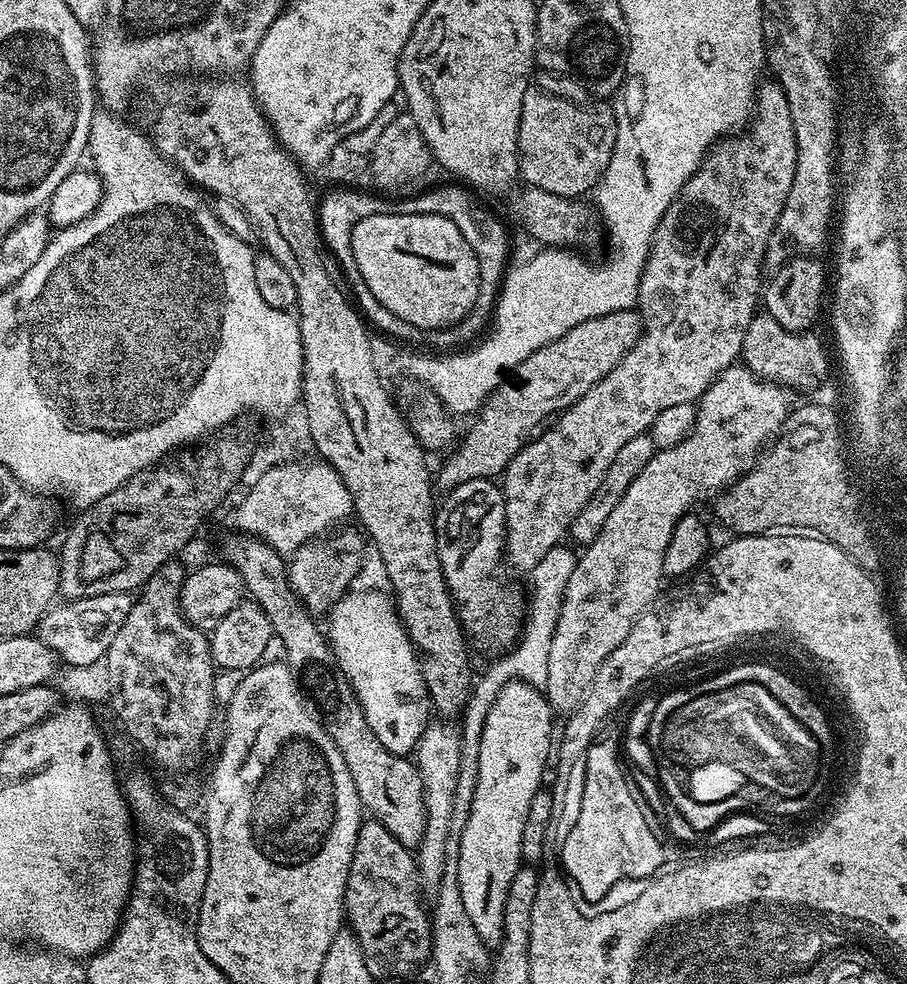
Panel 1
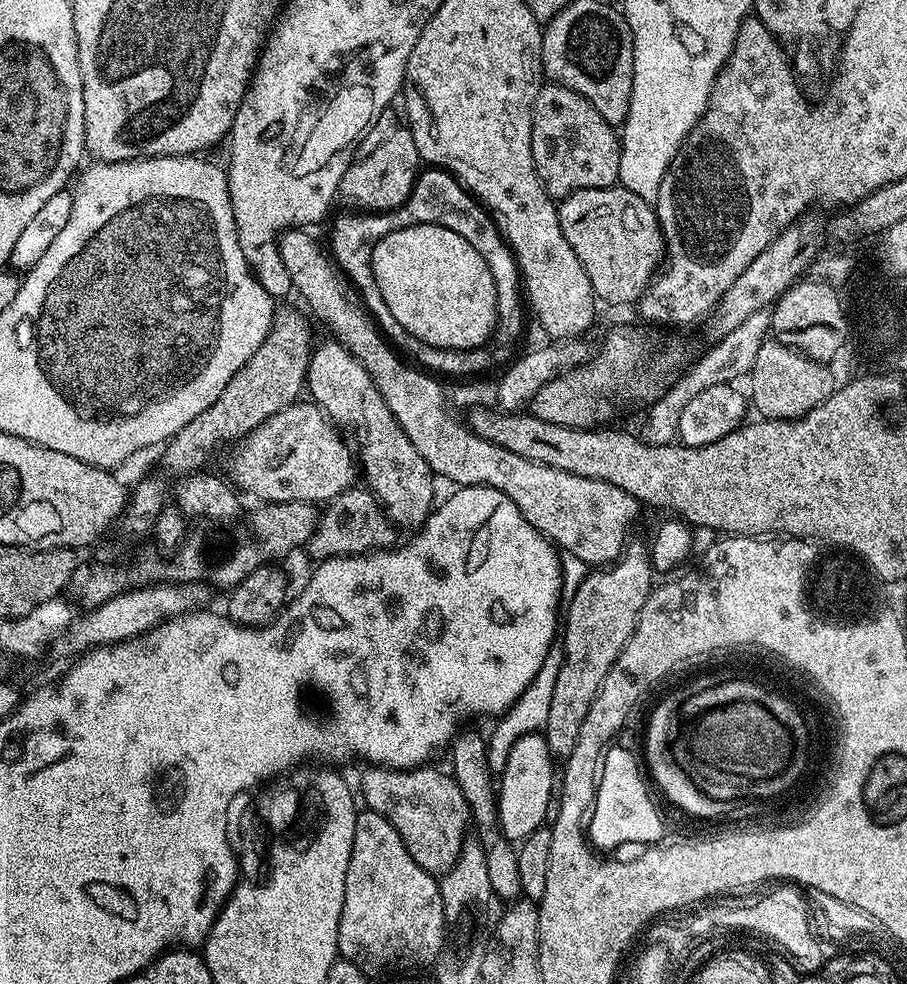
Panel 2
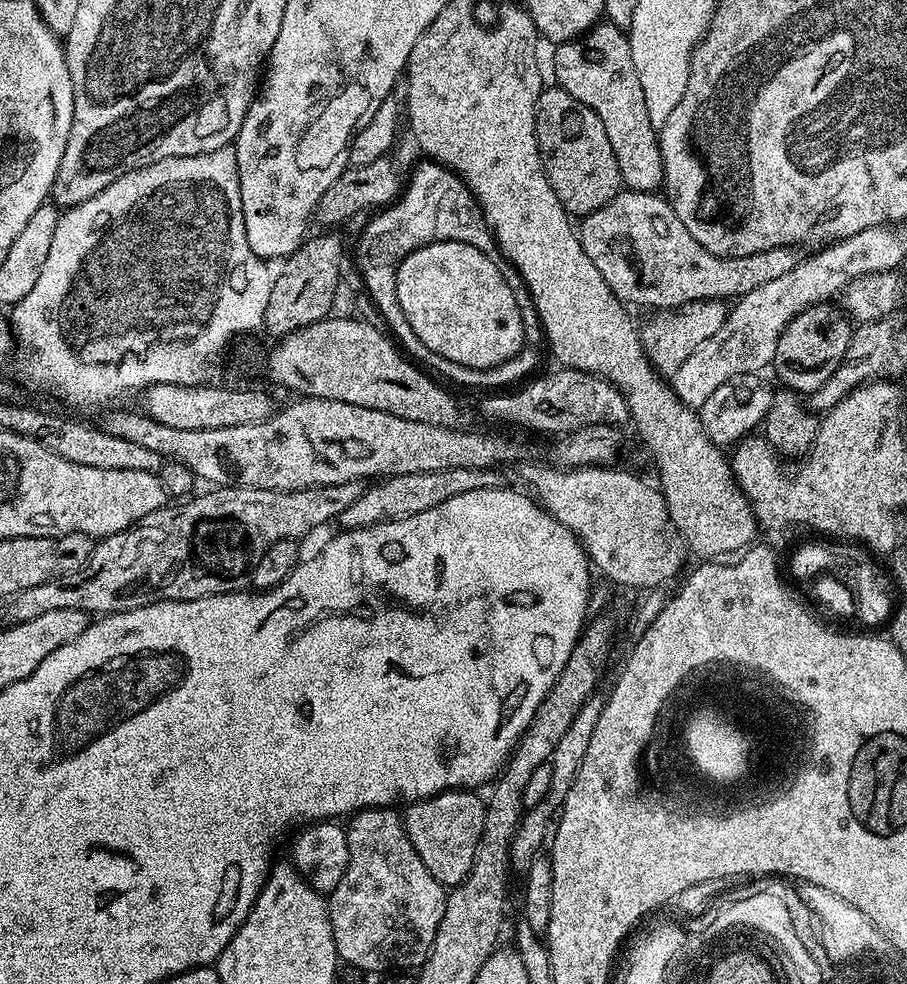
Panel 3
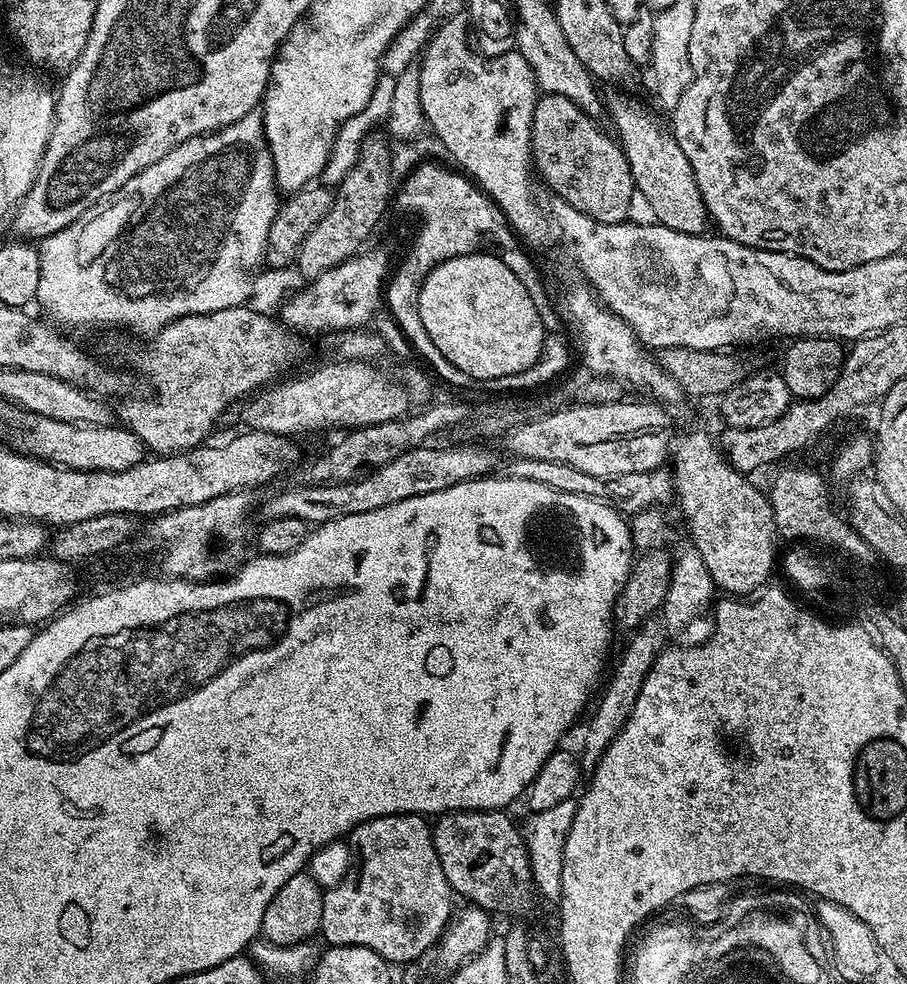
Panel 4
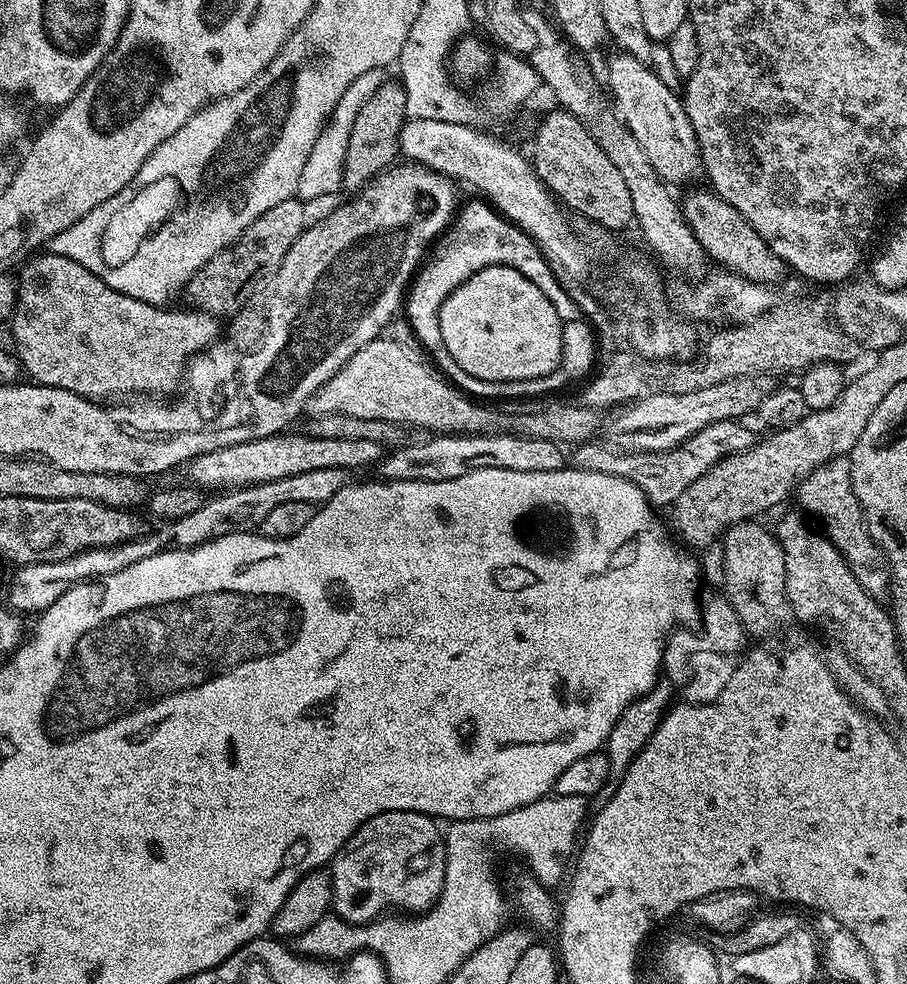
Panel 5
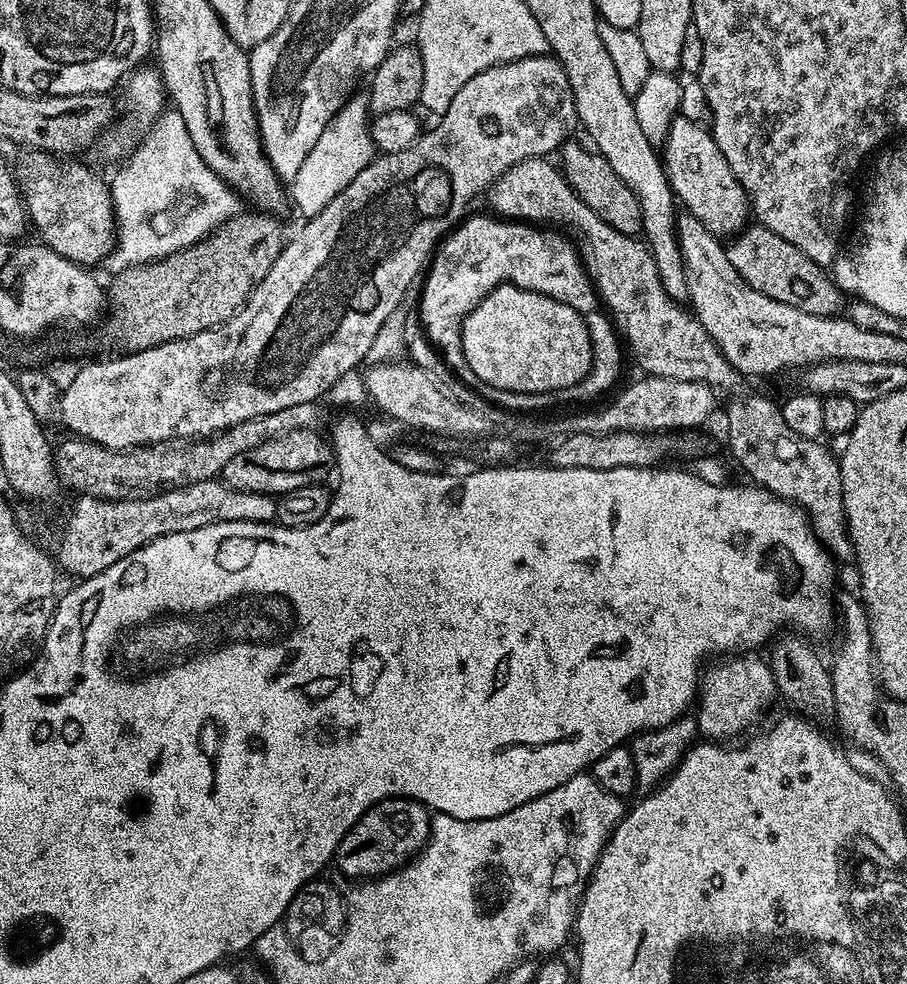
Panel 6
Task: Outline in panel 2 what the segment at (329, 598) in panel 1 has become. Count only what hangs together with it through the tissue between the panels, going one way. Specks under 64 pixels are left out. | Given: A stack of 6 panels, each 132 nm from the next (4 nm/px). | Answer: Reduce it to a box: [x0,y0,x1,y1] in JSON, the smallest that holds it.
[306,486,382,561]

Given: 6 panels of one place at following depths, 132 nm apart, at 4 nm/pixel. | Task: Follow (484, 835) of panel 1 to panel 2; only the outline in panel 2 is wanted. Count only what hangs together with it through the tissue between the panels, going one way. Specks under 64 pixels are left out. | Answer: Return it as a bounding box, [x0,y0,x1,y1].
[498,735,550,842]

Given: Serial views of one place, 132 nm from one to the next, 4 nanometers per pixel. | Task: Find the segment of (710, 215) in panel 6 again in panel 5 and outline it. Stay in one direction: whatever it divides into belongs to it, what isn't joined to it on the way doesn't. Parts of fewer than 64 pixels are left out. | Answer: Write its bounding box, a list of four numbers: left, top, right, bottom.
[608,50,702,186]

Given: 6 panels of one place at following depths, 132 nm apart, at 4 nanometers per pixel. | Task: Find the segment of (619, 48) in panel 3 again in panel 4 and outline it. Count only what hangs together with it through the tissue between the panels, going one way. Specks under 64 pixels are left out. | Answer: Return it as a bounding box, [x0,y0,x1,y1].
[606,92,710,235]

